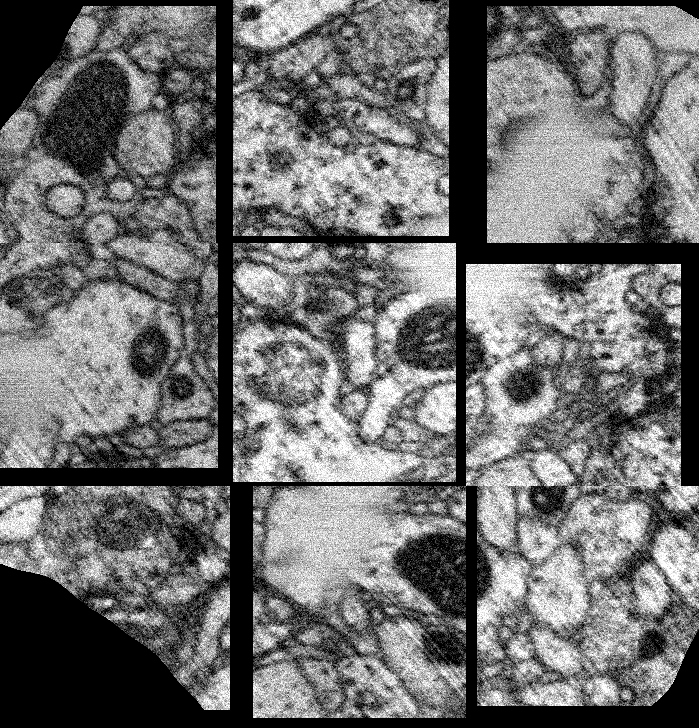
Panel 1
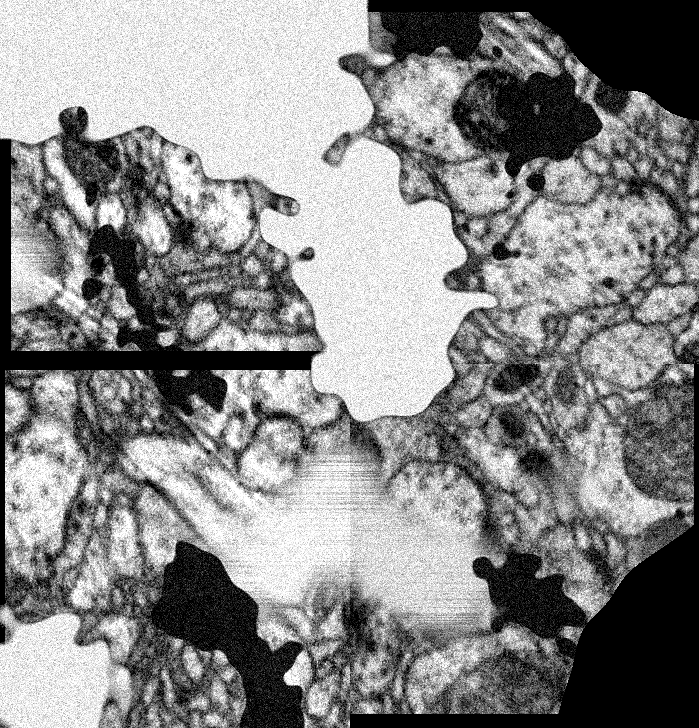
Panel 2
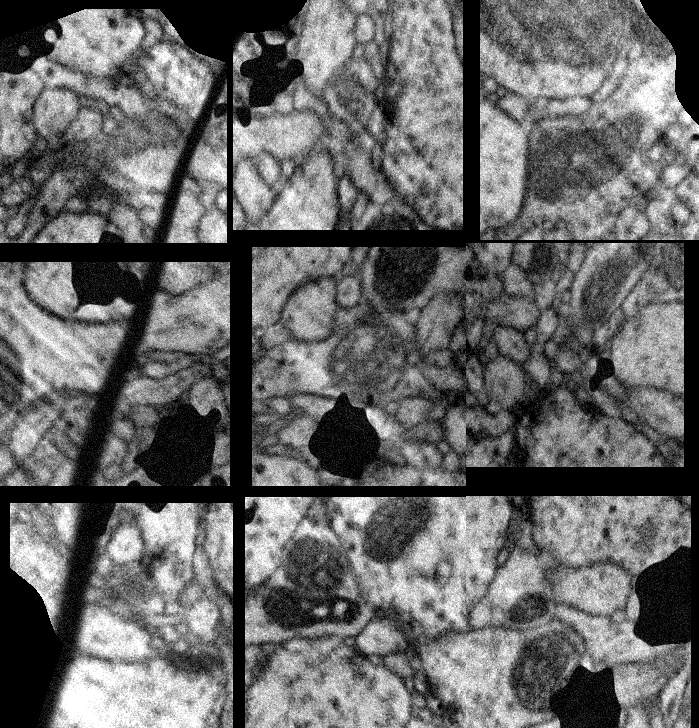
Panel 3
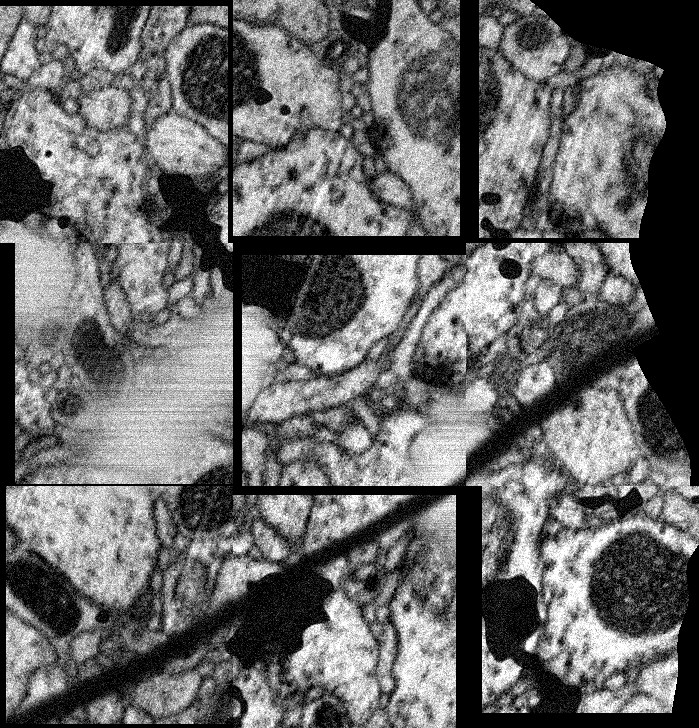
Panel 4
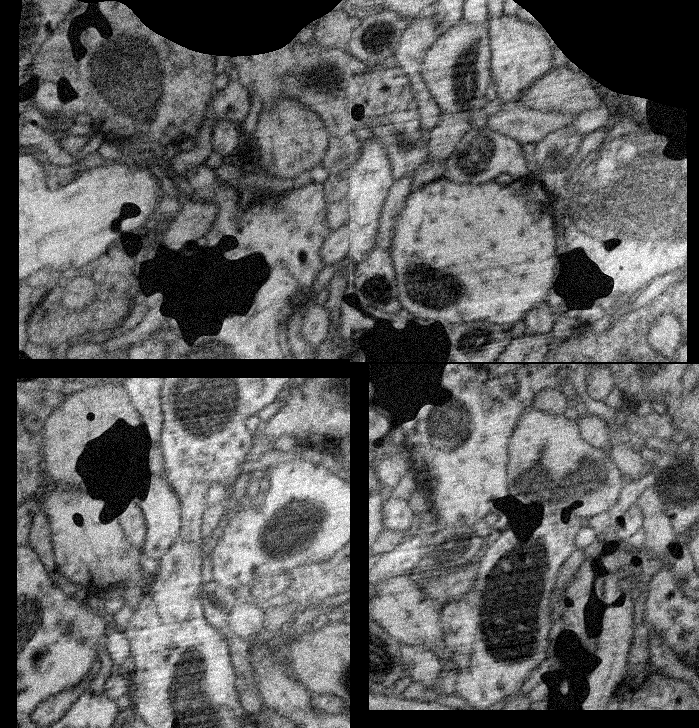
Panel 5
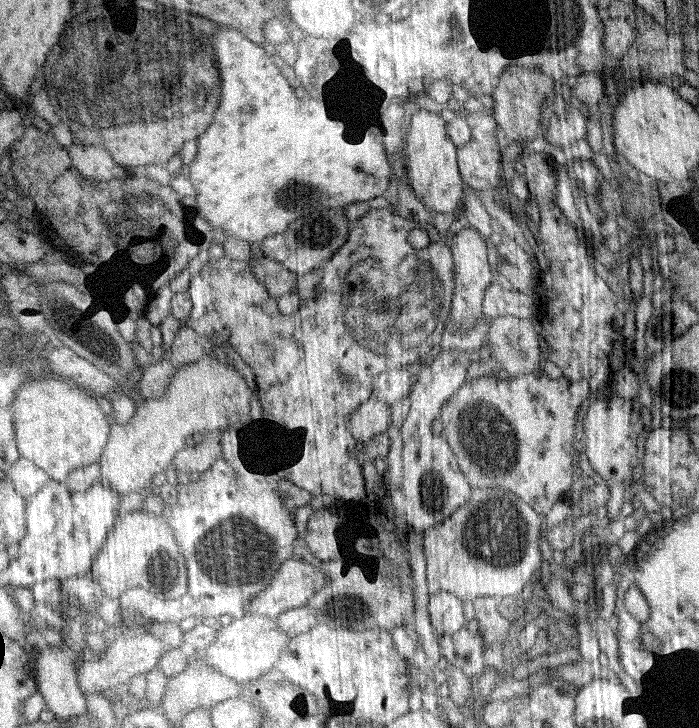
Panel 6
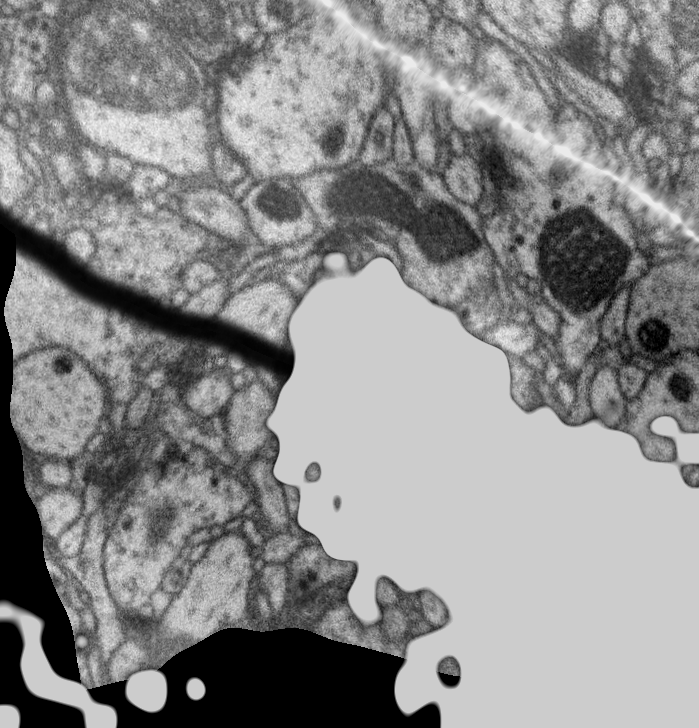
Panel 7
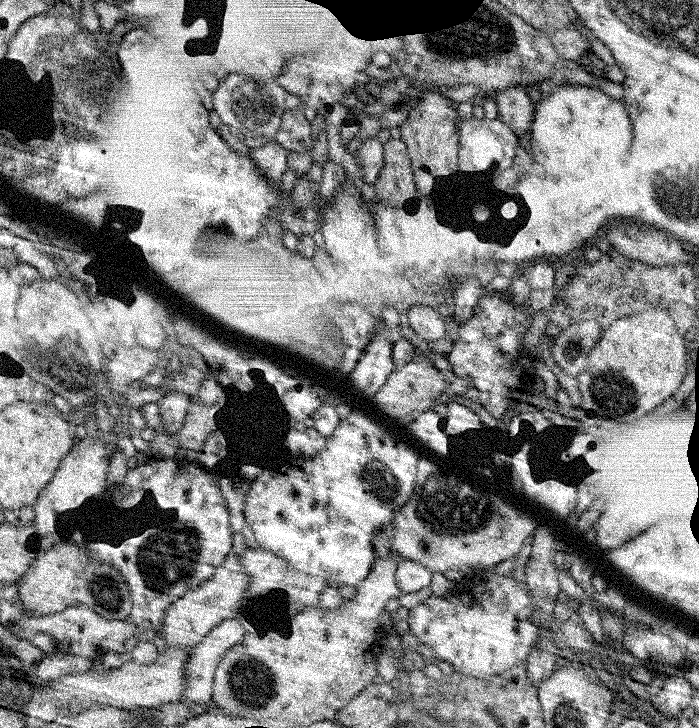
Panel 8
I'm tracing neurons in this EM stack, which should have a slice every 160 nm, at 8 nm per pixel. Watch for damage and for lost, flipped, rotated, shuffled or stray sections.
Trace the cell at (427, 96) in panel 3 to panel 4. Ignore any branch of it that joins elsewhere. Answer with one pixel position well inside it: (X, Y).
(96, 524)

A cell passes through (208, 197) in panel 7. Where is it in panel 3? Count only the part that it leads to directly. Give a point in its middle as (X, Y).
(438, 320)

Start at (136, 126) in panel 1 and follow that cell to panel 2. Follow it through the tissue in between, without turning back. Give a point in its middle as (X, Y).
(164, 527)

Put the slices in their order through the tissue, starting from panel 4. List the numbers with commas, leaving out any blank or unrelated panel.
4, 2, 3, 8, 6, 1, 5, 7

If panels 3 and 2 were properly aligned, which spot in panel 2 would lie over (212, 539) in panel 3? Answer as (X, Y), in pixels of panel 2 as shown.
(175, 193)

